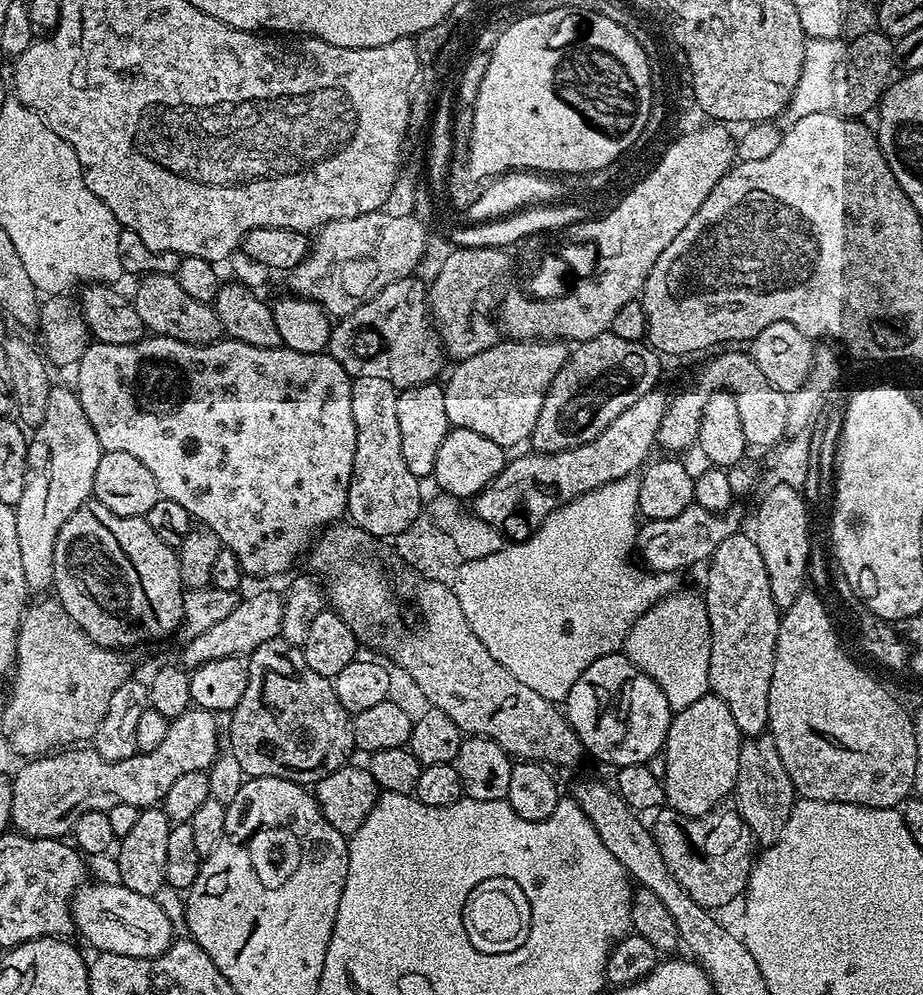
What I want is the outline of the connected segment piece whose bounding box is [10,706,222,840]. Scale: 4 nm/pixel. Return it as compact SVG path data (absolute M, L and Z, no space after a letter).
M189 706L169 723L166 739L155 750L135 752L121 761L107 761L92 746L72 746L21 763L24 765L11 777L11 827L21 836L54 840L67 837L74 822L90 810L107 812L119 803L128 810L157 807L182 774L211 769L220 744L222 748L222 732L216 729L216 720L206 709Z

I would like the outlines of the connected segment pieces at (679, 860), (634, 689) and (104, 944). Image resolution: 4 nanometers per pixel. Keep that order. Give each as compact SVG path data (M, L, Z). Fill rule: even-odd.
M665 806L655 813L654 819L656 821L651 821L650 824L650 831L656 838L656 845L670 870L670 874L674 874L674 878L680 883L687 896L694 898L694 902L698 902L698 906L709 910L715 910L718 906L726 906L726 902L744 896L748 887L748 878L752 875L754 867L752 831L745 826L739 811L732 810L729 816L720 811L724 810L709 812L705 820L705 817L687 816ZM704 823L708 823L708 832L712 835L712 840L704 840Z
M611 652L609 656L598 658L593 664L586 666L586 670L582 670L582 678L574 682L568 695L566 715L568 723L572 725L572 729L584 743L585 753L589 757L593 756L594 759L601 760L604 764L612 764L611 766L621 768L635 764L647 764L648 760L662 751L674 713L672 707L666 702L666 694L662 694L654 678L647 676L641 668L634 667L627 655Z
M85 883L72 895L72 923L96 947L97 953L126 954L130 958L150 958L165 952L174 939L172 920L156 896L134 894L125 884Z

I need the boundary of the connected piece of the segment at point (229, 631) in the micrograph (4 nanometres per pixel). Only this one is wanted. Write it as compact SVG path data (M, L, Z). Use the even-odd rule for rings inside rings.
M256 592L245 600L243 597L234 606L234 610L230 610L230 614L222 618L222 622L214 622L210 630L202 630L202 634L191 637L187 641L183 667L191 670L218 658L247 657L258 646L262 646L262 642L277 639L281 635L283 626L283 606L284 601L280 592Z

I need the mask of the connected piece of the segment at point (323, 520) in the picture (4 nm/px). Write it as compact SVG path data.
M148 334L133 344L89 343L80 363L75 365L74 372L74 391L80 397L82 410L86 410L86 418L90 418L90 426L94 426L94 434L98 434L101 449L138 458L138 462L142 462L142 466L154 474L154 482L158 482L161 497L178 502L178 506L184 507L191 514L193 521L214 530L221 545L230 549L238 558L245 577L282 575L300 555L301 559L311 549L316 537L328 525L337 523L347 513L350 474L354 470L356 449L354 414L350 410L353 377L327 351L306 354L283 346L246 346L246 342L227 338L215 340L212 344L187 344L174 338Z

